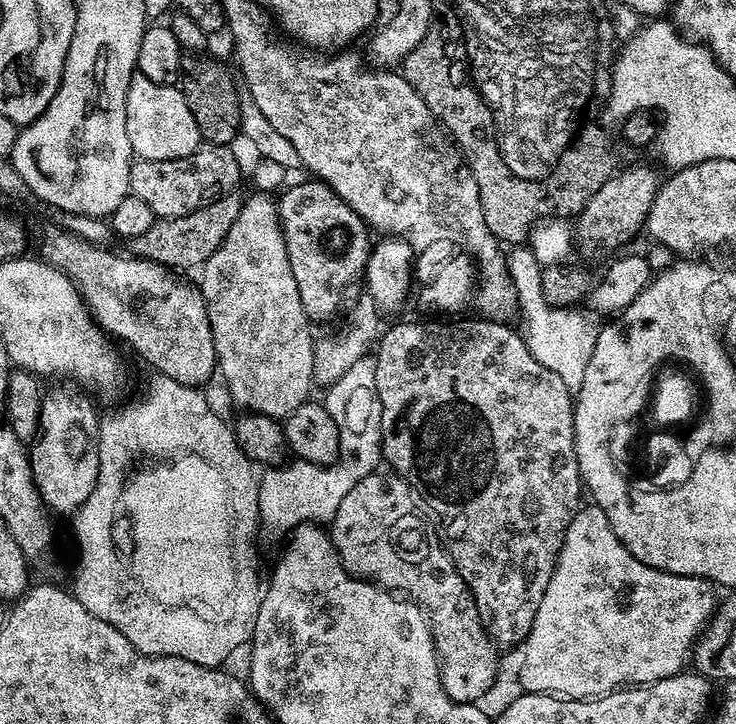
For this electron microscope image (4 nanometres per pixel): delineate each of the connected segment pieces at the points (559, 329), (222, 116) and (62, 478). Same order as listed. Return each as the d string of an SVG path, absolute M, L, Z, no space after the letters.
M528 246L513 247L507 255L508 270L515 284L517 311L524 324L522 329L528 349L546 369L558 374L572 395L582 388L583 375L597 341L599 325L574 308L558 308L545 302L542 290L542 265Z
M188 54L180 61L182 73L182 91L190 106L190 114L194 114L194 122L198 122L201 137L210 144L231 145L235 136L241 135L240 103L242 92L236 89L237 77L233 69L220 60L211 60L208 54Z
M56 390L41 399L40 431L30 448L32 480L36 483L36 489L39 490L40 497L53 513L75 513L94 491L100 468L94 443L94 433L97 428L96 408L86 397L73 394L69 400L60 400L60 390Z

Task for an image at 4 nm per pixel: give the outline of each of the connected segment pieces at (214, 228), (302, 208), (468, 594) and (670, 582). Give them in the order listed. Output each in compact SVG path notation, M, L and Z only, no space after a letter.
M239 191L227 192L213 204L194 210L194 214L165 220L156 218L146 233L127 241L127 251L139 259L163 264L169 270L199 269L212 257L214 250L222 246L226 234L230 232L230 226L234 226L234 218L238 218L245 201L245 197L240 195Z
M307 178L301 184L283 189L279 197L280 229L284 231L286 250L298 282L298 294L309 321L328 320L340 308L344 291L365 275L368 256L374 243L364 219L323 180Z
M373 474L362 478L358 486L354 486L354 490L350 490L346 498L342 498L342 506L338 506L338 510L332 516L330 535L340 563L347 572L360 577L361 580L371 580L381 588L411 597L426 613L427 621L431 625L433 642L439 656L441 681L444 683L446 694L453 702L460 704L483 701L483 696L491 690L492 683L496 680L497 653L483 622L480 621L472 591L468 589L464 580L456 579L455 573L452 573L452 564L444 564L445 559L438 552L440 538L431 529L428 512L415 488L411 488L401 476L380 475Z
M588 502L574 514L574 518L566 530L560 557L554 566L554 574L550 578L550 586L546 586L546 594L542 594L542 602L538 602L538 614L534 614L532 629L523 642L522 652L568 652L568 660L564 660L564 664L568 664L568 668L556 668L556 672L564 672L564 680L568 680L568 688L551 688L549 696L563 696L570 700L587 700L604 696L607 692L614 692L625 686L653 684L662 678L676 676L689 667L696 641L700 639L718 607L718 595L716 596L715 591L717 592L717 589L710 580L703 580L697 576L670 574L658 570L654 566L646 566L646 562L638 562L638 558L634 558L634 554L630 554L630 550L626 550L626 546L618 538L618 534L614 534L610 522L606 522L606 514L602 514L602 510L597 504Z

